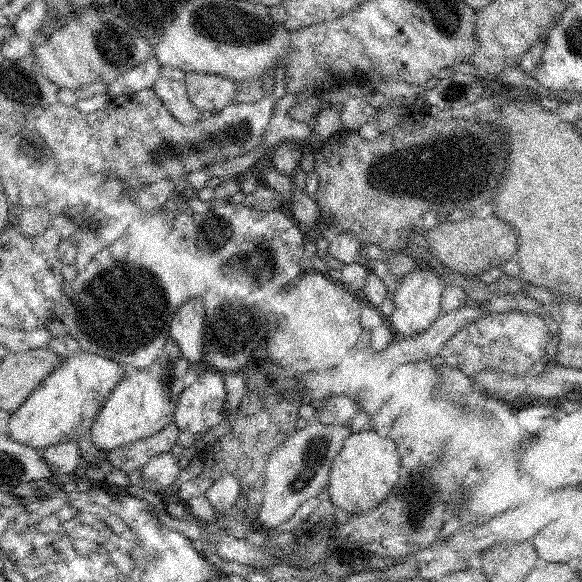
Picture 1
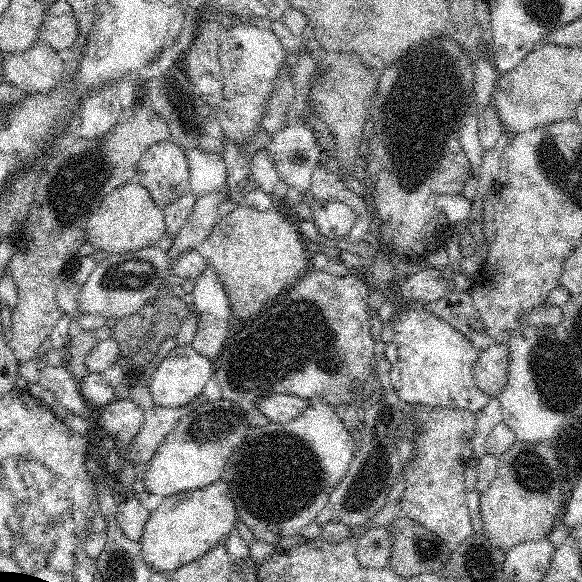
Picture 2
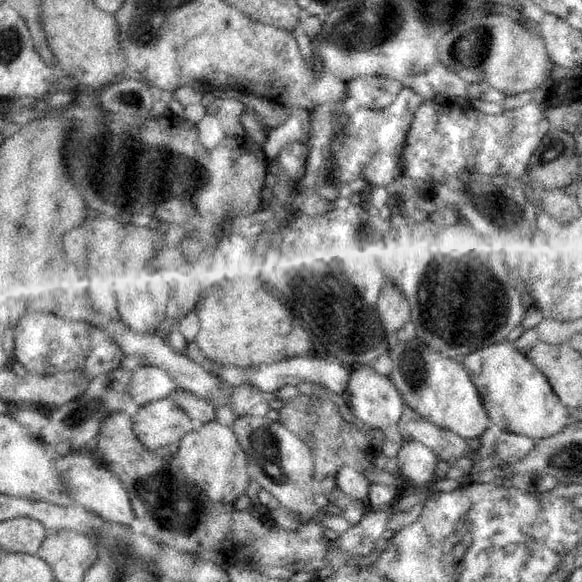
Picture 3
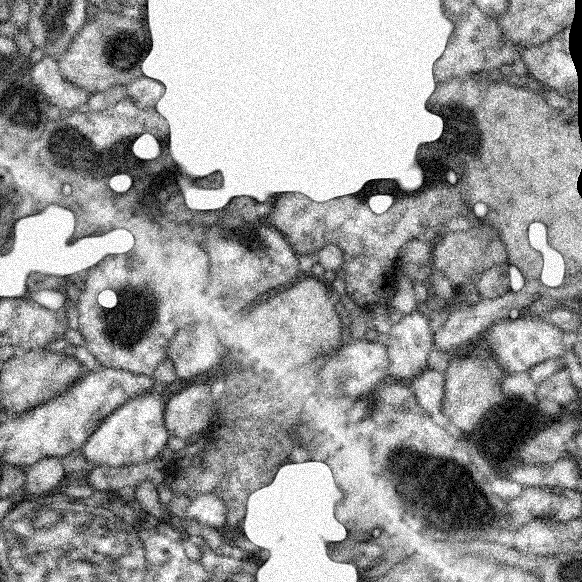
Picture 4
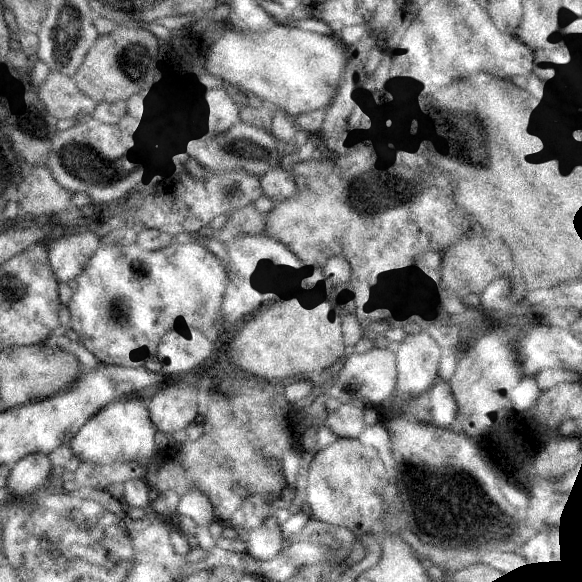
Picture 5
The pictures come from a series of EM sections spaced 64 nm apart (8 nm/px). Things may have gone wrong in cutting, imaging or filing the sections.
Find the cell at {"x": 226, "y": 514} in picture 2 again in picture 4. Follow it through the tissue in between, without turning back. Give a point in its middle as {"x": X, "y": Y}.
{"x": 53, "y": 430}

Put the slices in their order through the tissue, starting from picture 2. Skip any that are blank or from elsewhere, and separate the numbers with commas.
2, 3, 1, 4, 5

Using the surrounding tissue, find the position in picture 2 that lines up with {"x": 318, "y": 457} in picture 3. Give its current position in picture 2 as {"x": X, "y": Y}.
{"x": 124, "y": 326}

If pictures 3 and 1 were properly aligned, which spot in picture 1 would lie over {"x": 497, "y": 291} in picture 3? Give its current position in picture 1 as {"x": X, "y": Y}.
{"x": 82, "y": 296}

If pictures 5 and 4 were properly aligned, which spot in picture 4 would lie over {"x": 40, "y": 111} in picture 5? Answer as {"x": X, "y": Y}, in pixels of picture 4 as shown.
{"x": 30, "y": 103}

